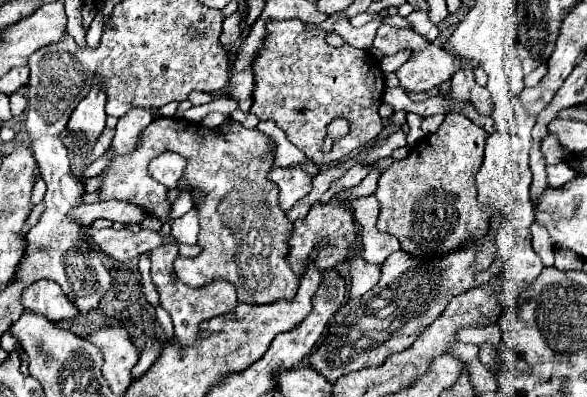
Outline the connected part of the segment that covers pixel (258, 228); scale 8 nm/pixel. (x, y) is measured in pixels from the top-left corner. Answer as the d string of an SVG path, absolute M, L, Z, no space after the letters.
M159 117L143 131L143 139L131 155L115 157L105 167L105 175L103 175L103 183L101 183L101 199L133 201L133 203L141 205L147 213L165 221L169 217L169 209L171 209L169 201L165 199L167 189L147 173L147 165L155 155L159 155L163 151L181 153L183 157L189 159L183 179L187 179L191 189L205 191L205 199L203 199L203 203L197 205L199 225L201 225L197 245L201 245L203 251L195 259L179 257L179 261L175 261L177 277L183 283L187 283L189 287L201 287L215 277L223 277L237 287L239 301L245 301L245 303L263 305L263 303L273 303L277 299L291 299L299 285L299 277L293 273L293 269L287 261L287 249L289 249L287 237L291 237L293 221L287 221L287 211L279 209L279 187L273 181L269 181L269 171L273 169L273 163L275 163L275 153L271 151L271 143L273 143L273 139L267 137L265 133L261 133L257 127L247 129L241 123L233 123L231 131L227 135L223 135L215 129L205 129L201 125L197 127L197 123L191 123L185 119L181 121L181 119L173 119L173 117Z

